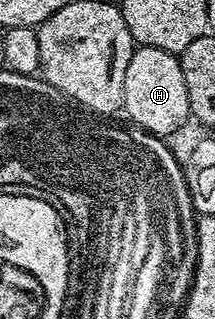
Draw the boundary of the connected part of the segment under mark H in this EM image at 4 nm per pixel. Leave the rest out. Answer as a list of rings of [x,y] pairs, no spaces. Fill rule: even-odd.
[[[135,47],[124,74],[120,104],[126,107],[132,123],[158,136],[170,136],[185,120],[189,121],[188,86],[184,86],[184,70],[180,70],[178,56],[159,48]]]

